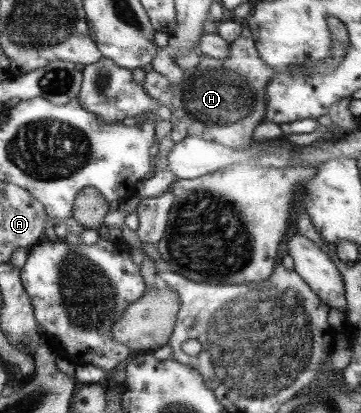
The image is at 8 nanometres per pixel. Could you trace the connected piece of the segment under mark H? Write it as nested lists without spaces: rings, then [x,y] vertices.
[[[240,22],[240,35],[228,45],[228,55],[222,59],[213,59],[206,55],[199,56],[199,63],[191,69],[183,71],[182,81],[178,86],[171,86],[171,83],[166,77],[157,74],[154,69],[145,74],[141,86],[148,94],[149,98],[157,103],[157,107],[164,106],[170,111],[170,134],[158,141],[158,153],[152,158],[153,176],[150,179],[142,179],[137,182],[135,186],[135,200],[144,198],[154,198],[160,196],[164,192],[169,191],[169,186],[175,181],[172,177],[172,172],[168,169],[168,162],[166,156],[168,152],[185,137],[196,136],[200,139],[220,144],[224,147],[231,147],[232,149],[246,148],[252,143],[252,130],[256,128],[258,123],[264,121],[265,116],[265,89],[267,83],[273,80],[275,76],[274,69],[266,66],[260,57],[257,55],[256,48],[254,48],[254,41],[248,25]]]

